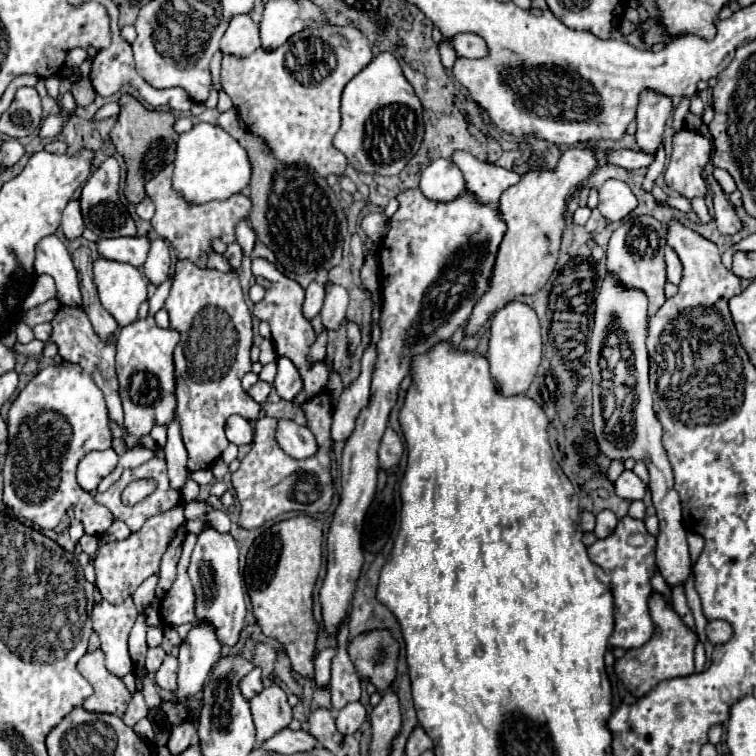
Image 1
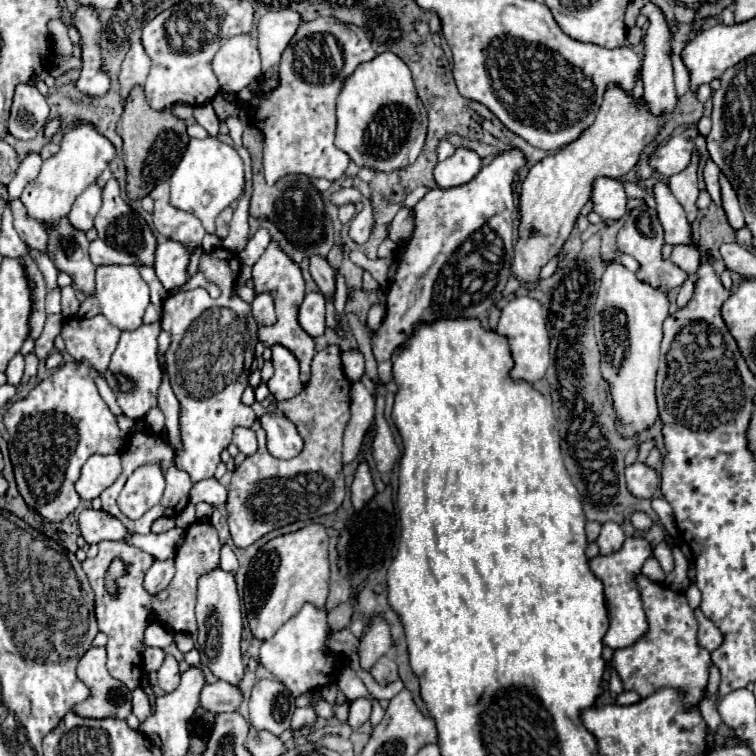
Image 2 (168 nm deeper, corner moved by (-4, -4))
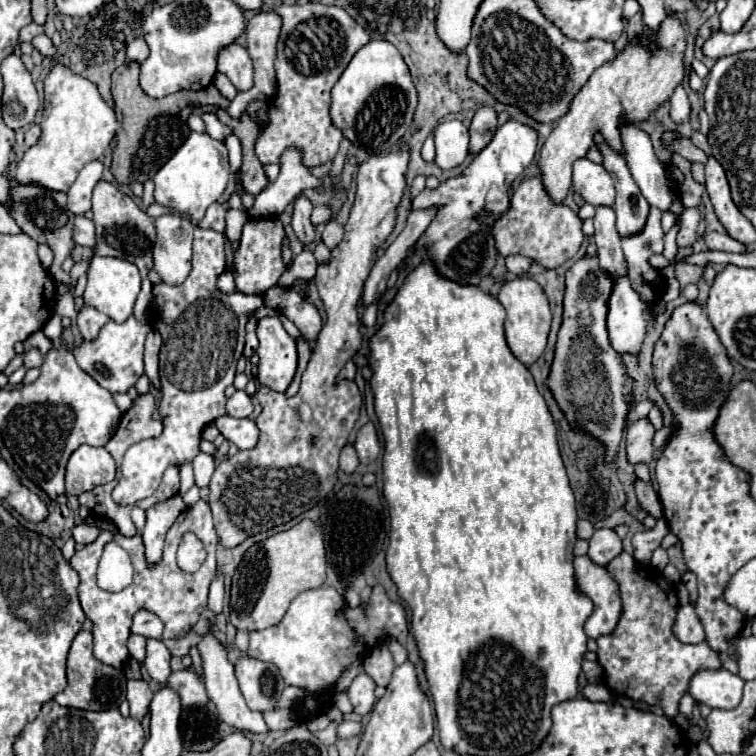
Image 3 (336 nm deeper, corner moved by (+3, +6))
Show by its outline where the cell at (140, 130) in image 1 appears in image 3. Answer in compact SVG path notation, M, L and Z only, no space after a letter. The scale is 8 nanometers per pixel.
M127 62L113 72L111 94L115 100L115 108L121 112L121 134L117 134L117 146L113 148L113 164L111 172L119 184L145 182L155 176L155 172L179 150L179 146L189 136L187 118L193 112L193 104L219 104L219 108L227 108L229 100L219 94L215 86L207 86L205 90L179 90L177 94L165 98L149 98L139 86L139 64Z

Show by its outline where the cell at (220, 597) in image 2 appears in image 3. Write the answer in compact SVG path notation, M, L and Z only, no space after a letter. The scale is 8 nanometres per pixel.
M213 634L203 636L203 640L201 640L201 644L199 644L199 654L201 654L201 660L203 660L205 688L207 688L209 700L217 706L219 718L221 718L225 724L233 726L235 730L239 730L239 732L253 732L253 734L269 732L269 728L267 728L267 724L265 724L265 720L263 720L263 714L247 708L247 704L245 704L245 700L243 700L243 694L241 694L241 690L239 690L237 678L235 678L233 664L227 660L225 648L221 646L221 642L219 642L217 638L213 638Z

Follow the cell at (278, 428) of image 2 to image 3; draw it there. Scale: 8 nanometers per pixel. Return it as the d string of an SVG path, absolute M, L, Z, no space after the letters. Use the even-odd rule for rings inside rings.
M237 390L229 400L227 400L227 414L231 418L243 418L241 414L245 412L245 416L249 416L253 410L253 404L251 404L251 398L243 392L243 390ZM243 408L249 408L249 410L243 410Z

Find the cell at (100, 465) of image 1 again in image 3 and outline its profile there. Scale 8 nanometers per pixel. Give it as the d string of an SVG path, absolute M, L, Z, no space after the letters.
M89 444L79 446L69 462L65 472L65 492L81 496L95 486L107 484L115 478L115 462L105 448L95 448Z

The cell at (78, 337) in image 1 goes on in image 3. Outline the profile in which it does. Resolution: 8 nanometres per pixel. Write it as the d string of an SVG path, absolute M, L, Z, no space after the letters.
M85 306L85 308L79 312L79 316L77 316L75 322L77 322L77 326L79 326L81 336L83 336L85 340L93 340L93 338L99 334L99 330L105 326L105 322L109 322L109 318L107 318L103 312L95 310L93 306Z

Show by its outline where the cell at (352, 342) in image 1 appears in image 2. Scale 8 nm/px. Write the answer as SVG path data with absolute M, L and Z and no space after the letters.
M344 350L342 352L342 370L350 382L358 382L364 374L364 356L356 350Z

